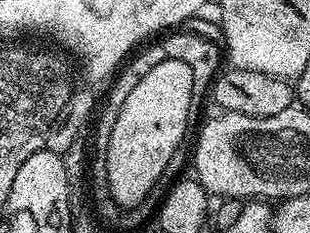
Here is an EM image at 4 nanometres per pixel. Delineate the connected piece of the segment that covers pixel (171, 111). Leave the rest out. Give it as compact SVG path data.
M170 57L147 69L139 85L123 101L123 109L115 117L115 129L111 129L106 155L109 195L121 208L138 207L150 198L153 186L164 180L167 161L186 142L189 110L195 107L191 87L191 67Z

